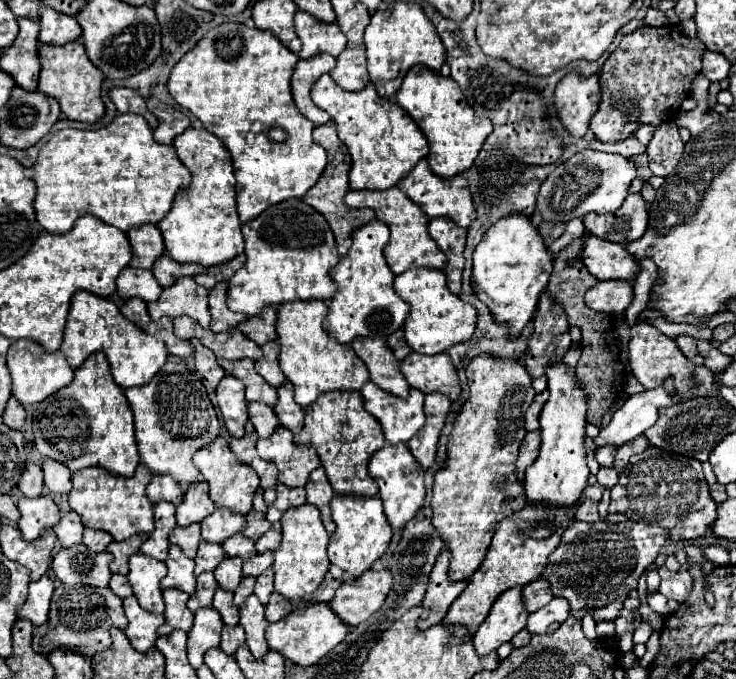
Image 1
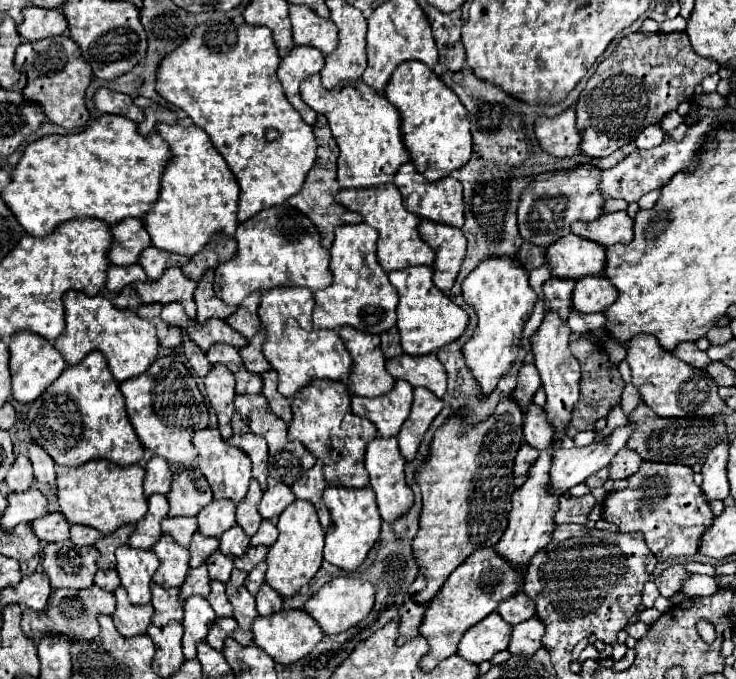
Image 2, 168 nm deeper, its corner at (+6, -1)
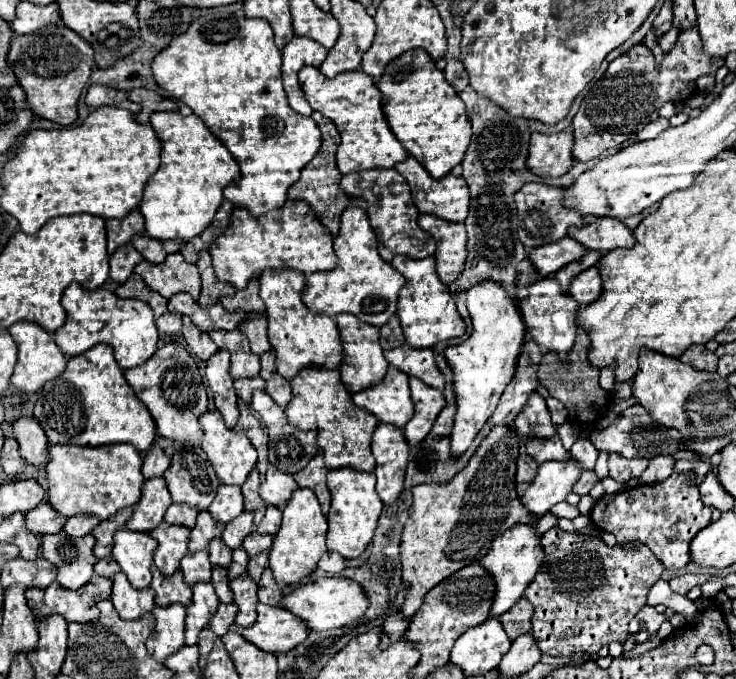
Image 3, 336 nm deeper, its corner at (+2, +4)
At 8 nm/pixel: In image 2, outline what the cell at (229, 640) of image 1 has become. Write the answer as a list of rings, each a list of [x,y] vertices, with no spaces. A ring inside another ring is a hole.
[[[217,618],[209,630],[209,636],[207,636],[209,646],[213,646],[215,650],[221,650],[225,638],[233,636],[235,628],[237,628],[237,622],[233,618]]]

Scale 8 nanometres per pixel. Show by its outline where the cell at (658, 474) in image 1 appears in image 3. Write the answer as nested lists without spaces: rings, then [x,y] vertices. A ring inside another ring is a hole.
[[[673,473],[661,483],[621,491],[609,497],[609,503],[601,503],[599,499],[595,501],[589,517],[601,531],[613,533],[619,543],[639,541],[647,545],[667,569],[681,569],[689,563],[691,539],[711,523],[713,511],[701,503],[699,489],[687,483],[689,477],[693,477],[693,473]]]

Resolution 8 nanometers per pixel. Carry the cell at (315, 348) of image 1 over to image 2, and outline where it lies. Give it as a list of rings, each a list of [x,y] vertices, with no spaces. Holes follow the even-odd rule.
[[[273,288],[261,298],[259,318],[267,330],[263,354],[279,374],[279,392],[285,398],[293,398],[301,388],[319,378],[347,382],[353,370],[351,354],[339,334],[313,328],[313,308],[315,298],[309,288]]]

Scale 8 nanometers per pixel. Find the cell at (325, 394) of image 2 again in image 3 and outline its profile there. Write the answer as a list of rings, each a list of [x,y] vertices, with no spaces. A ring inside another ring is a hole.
[[[305,367],[295,379],[291,379],[293,397],[285,407],[289,423],[301,429],[315,429],[317,443],[323,449],[327,469],[351,467],[357,471],[373,471],[375,457],[371,453],[371,435],[377,427],[377,417],[357,407],[351,393],[341,383],[339,371],[325,371],[321,367]]]

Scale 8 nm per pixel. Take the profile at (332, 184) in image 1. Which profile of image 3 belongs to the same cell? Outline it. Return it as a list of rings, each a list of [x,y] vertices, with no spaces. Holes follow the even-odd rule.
[[[321,117],[321,119],[317,119],[317,123],[319,123],[319,127],[323,131],[323,145],[321,145],[323,151],[319,151],[319,155],[301,171],[301,179],[289,189],[289,197],[307,201],[313,207],[313,211],[317,211],[317,215],[321,217],[321,221],[329,229],[329,233],[335,237],[337,231],[339,231],[339,225],[341,225],[341,213],[343,213],[345,207],[351,205],[351,197],[347,197],[347,193],[343,193],[341,187],[339,187],[341,171],[335,167],[335,149],[337,149],[335,143],[339,141],[337,131],[335,131],[335,127],[333,127],[333,123],[329,119]],[[329,145],[335,145],[333,151],[331,151]]]

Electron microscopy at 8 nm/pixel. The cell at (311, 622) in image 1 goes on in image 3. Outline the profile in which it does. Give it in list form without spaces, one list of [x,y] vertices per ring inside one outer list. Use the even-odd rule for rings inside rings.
[[[257,603],[257,621],[247,629],[235,629],[249,643],[269,653],[285,653],[309,635],[307,625],[283,607]]]

